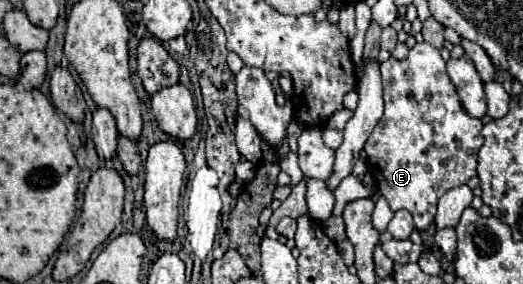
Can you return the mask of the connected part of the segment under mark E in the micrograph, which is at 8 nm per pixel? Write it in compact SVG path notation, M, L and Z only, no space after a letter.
M417 43L413 49L409 49L409 55L403 61L395 61L393 57L387 59L385 63L381 63L381 75L385 85L385 115L381 117L381 121L377 123L377 127L365 143L367 163L369 169L379 175L373 179L379 193L389 201L389 207L393 211L407 209L413 215L417 231L425 231L435 217L439 197L445 191L467 183L469 177L477 175L477 151L483 145L483 123L479 119L469 117L463 111L457 91L445 71L445 61L439 55L439 51L429 43Z

